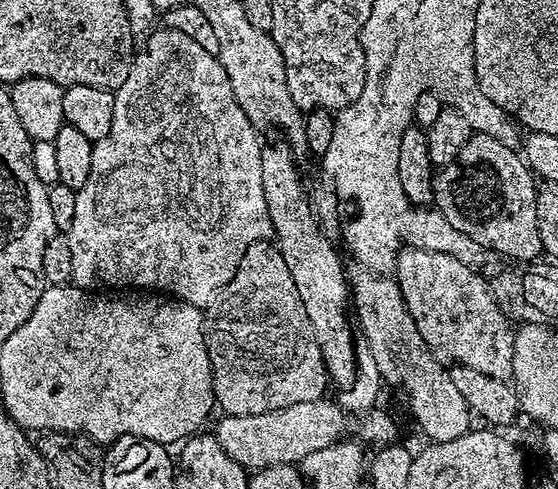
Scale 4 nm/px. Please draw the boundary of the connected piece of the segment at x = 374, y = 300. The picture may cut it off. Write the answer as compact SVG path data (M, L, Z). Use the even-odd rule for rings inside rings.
M387 274L362 275L350 277L349 304L362 343L364 340L366 352L373 354L383 384L399 388L407 399L407 408L416 426L428 436L428 441L453 442L453 438L461 438L472 431L471 408L465 398L461 398L450 371L425 346L425 338L421 338L421 330L417 330L405 306L399 285Z

